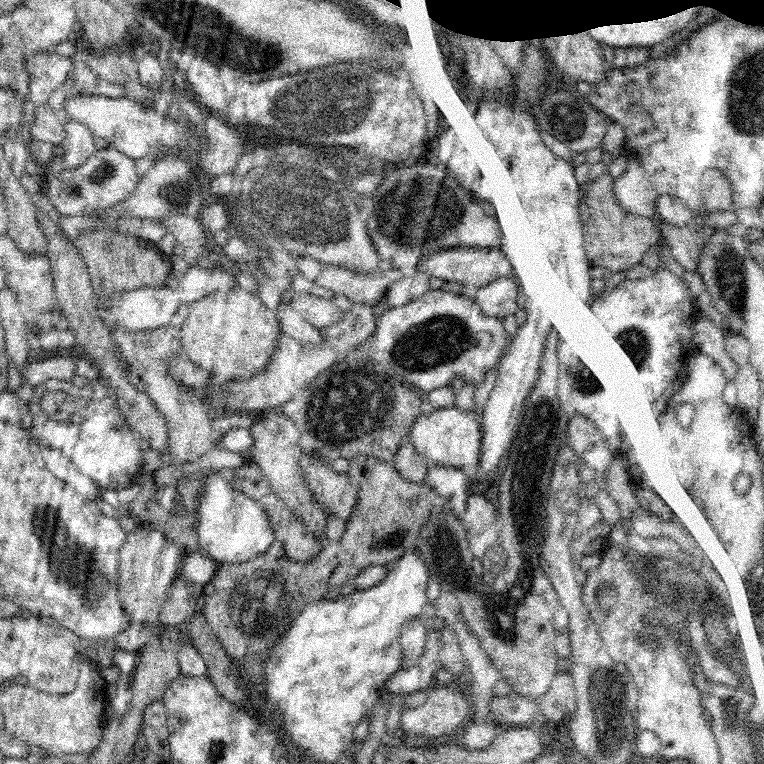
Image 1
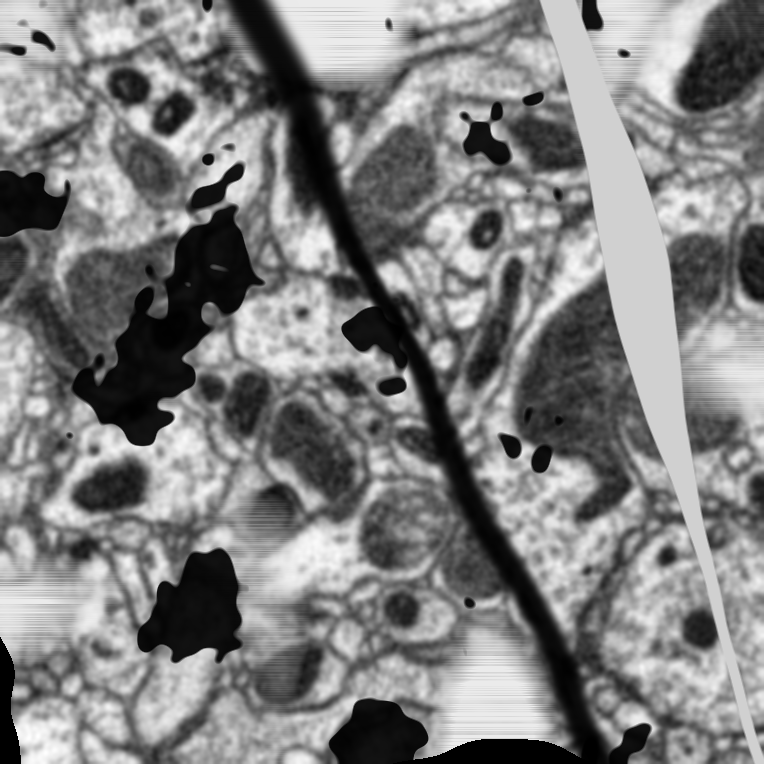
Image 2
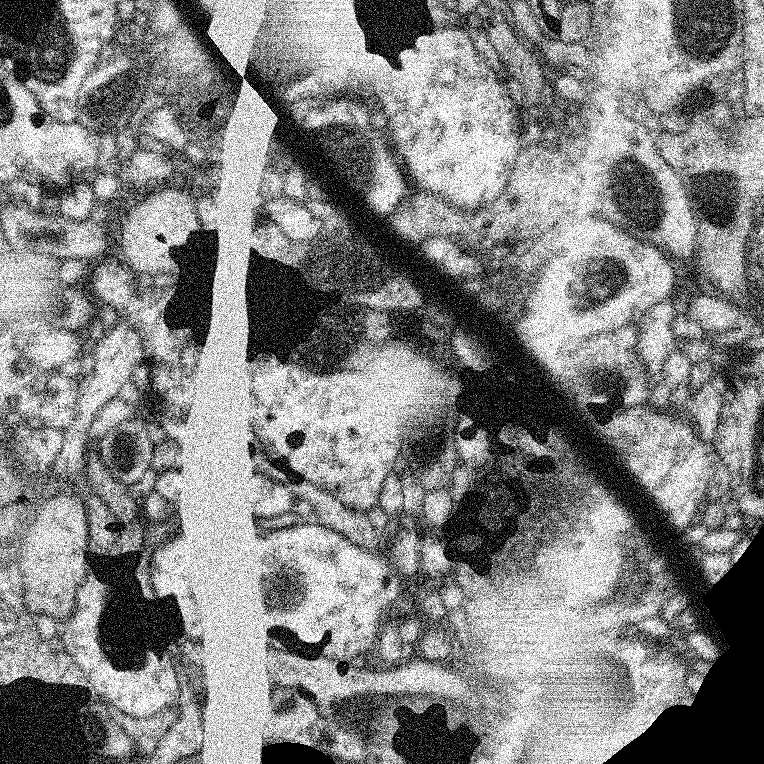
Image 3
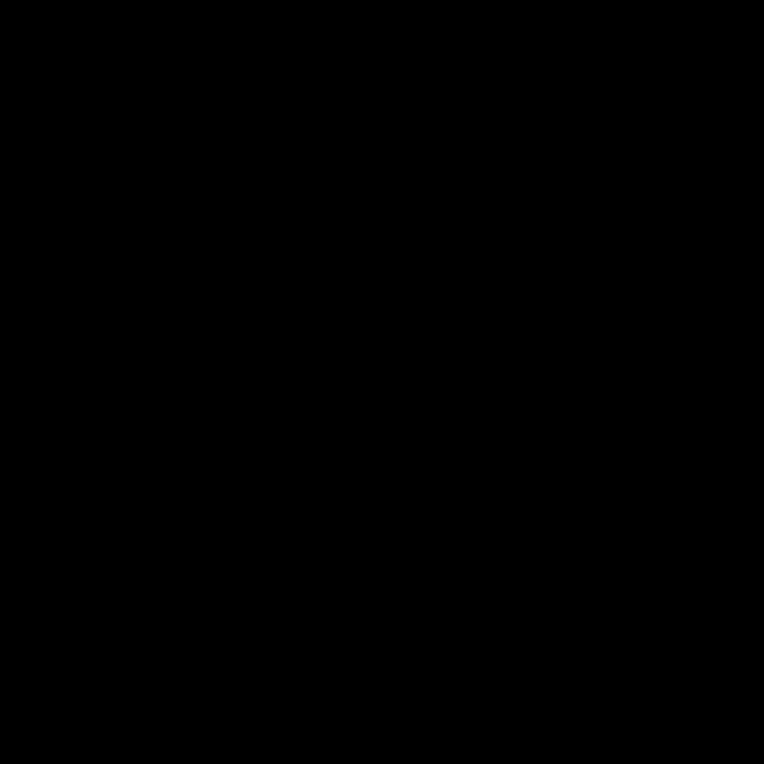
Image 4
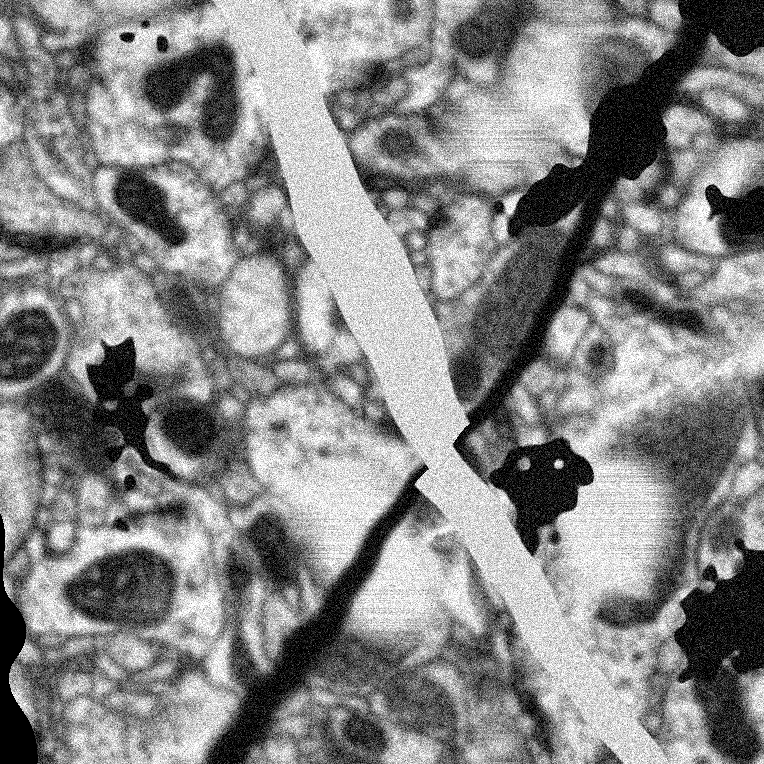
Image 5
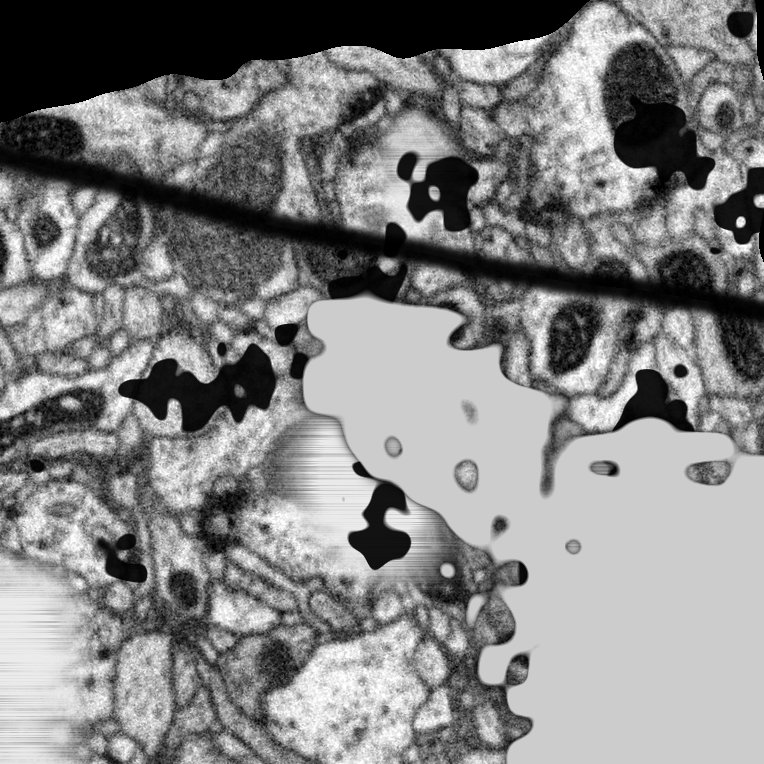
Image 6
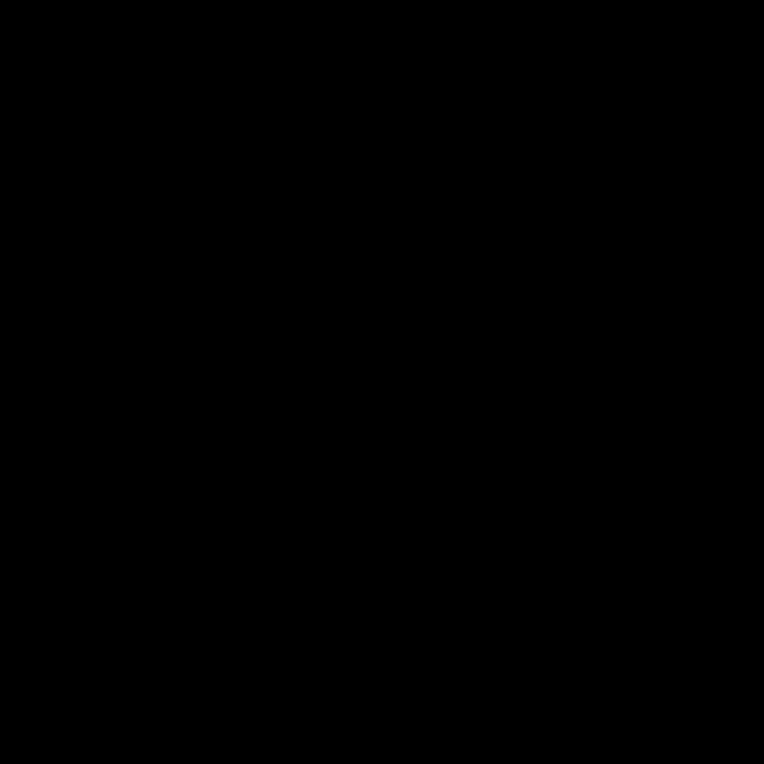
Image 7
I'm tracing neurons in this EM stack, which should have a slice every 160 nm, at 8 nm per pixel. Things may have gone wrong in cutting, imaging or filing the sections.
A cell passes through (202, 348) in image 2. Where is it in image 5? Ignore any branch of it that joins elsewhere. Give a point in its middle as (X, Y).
(239, 485)

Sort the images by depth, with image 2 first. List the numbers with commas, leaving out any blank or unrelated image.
2, 5, 3, 6, 1

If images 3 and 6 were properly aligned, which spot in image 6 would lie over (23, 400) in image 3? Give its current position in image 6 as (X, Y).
(76, 564)

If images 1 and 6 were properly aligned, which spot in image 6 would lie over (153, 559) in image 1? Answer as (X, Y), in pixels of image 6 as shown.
(156, 648)

